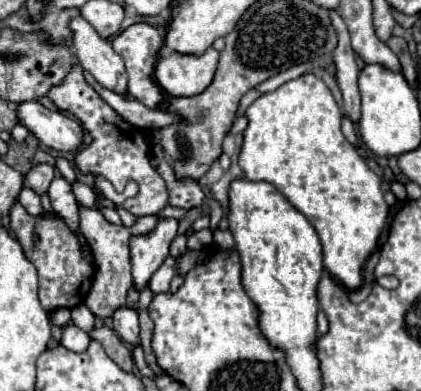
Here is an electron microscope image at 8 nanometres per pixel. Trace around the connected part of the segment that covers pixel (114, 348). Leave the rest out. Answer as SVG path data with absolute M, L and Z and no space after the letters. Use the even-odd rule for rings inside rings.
M96 326L96 328L92 328L88 334L104 346L106 354L108 354L122 370L126 370L126 372L132 372L132 370L134 370L134 360L132 360L130 348L126 348L126 346L122 344L122 340L118 338L118 334L116 334L112 328L108 328L108 326Z

